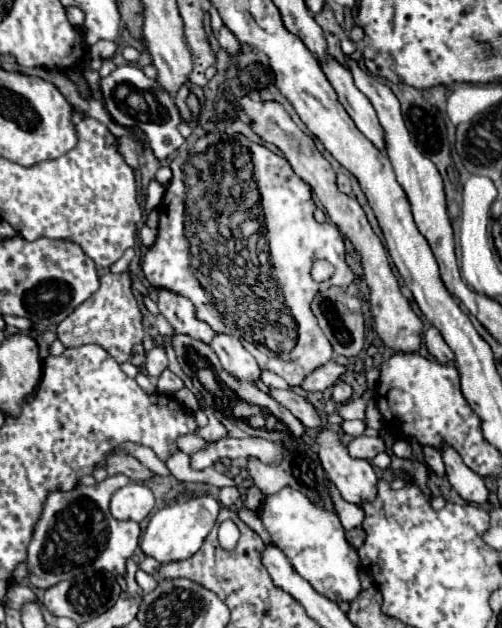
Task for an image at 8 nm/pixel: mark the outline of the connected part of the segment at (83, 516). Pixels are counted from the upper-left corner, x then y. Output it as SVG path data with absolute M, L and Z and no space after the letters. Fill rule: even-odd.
M109 476L107 480L95 486L77 486L69 492L53 492L49 494L41 520L33 532L33 540L27 552L27 570L29 580L35 588L51 588L63 580L71 580L89 570L105 570L113 576L127 576L125 564L133 556L139 544L139 524L135 522L119 522L109 512L111 496L129 484L127 476ZM63 542L73 548L63 554Z

